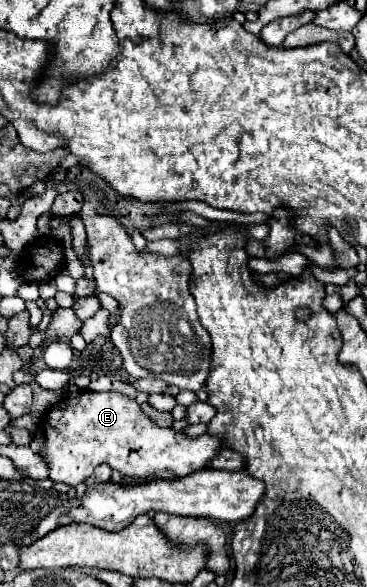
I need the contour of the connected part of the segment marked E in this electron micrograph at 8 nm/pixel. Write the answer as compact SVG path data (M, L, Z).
M86 390L78 396L66 396L48 410L44 425L39 429L46 436L46 452L42 456L50 466L50 478L70 486L86 480L96 464L102 462L110 464L110 468L118 470L122 476L132 478L154 478L158 472L186 476L206 468L208 460L220 450L220 442L214 436L202 434L192 440L172 428L156 426L136 400L116 392Z

